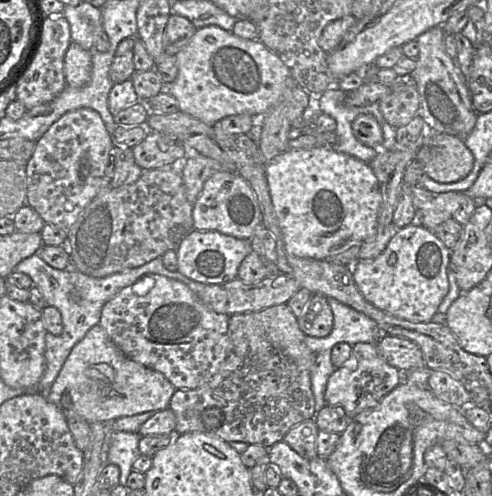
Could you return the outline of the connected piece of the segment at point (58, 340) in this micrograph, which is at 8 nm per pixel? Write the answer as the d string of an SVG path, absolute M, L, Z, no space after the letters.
M33 254L19 262L15 271L28 275L32 279L33 285L41 292L47 306L55 307L62 317L62 333L56 336L47 332L45 335L45 368L36 390L40 393L47 393L73 347L85 337L93 326L99 324L104 305L122 289L132 285L141 277L148 274L162 275L186 284L195 293L202 290L205 285L212 285L191 280L179 271L168 270L163 264L162 257L157 257L142 266L127 269L104 278L87 276L73 267L65 270L55 269L44 262L38 254Z

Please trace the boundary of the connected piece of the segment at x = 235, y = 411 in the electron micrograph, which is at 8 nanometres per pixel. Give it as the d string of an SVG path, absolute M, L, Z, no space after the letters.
M279 304L258 312L231 315L228 323L230 351L213 378L196 389L176 389L169 408L176 417L175 433L202 432L217 436L227 443L245 442L271 448L283 441L294 426L316 416L311 387L311 369L315 356L305 342L297 317L287 304Z

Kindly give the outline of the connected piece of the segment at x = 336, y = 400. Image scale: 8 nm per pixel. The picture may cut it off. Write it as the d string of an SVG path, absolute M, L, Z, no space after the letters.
M357 343L352 347L348 361L336 368L325 391L328 406L340 406L353 419L366 409L376 407L380 401L402 382L403 373L389 365L378 353L376 344Z

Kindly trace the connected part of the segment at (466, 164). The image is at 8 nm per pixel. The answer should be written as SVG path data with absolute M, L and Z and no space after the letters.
M425 122L422 146L416 154L424 174L438 183L454 183L472 170L474 156L462 138L436 133Z

